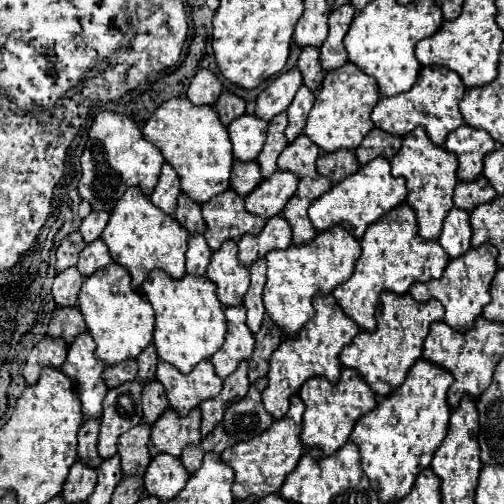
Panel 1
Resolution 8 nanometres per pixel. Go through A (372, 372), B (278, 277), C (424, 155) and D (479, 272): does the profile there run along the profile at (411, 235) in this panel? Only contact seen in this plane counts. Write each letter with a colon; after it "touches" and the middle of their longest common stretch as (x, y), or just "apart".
A: touches (378, 305)
B: touches (353, 268)
C: touches (417, 223)
D: touches (430, 278)

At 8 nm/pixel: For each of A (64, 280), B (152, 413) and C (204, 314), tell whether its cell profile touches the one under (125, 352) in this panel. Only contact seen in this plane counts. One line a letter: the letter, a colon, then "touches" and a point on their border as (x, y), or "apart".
A: touches (79, 290)
B: apart
C: touches (153, 310)

